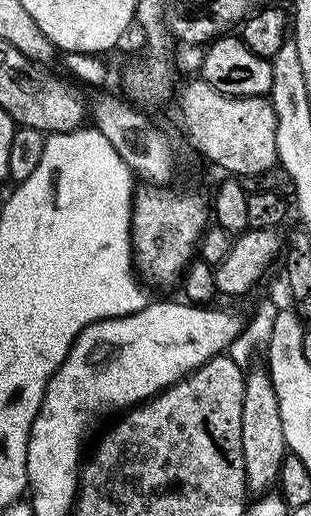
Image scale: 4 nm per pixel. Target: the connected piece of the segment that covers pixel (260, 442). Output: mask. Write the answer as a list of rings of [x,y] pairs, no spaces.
[[[251,367],[246,372],[244,406],[240,408],[240,447],[244,449],[244,474],[251,493],[266,494],[277,485],[280,462],[288,455],[280,407],[267,369]]]

